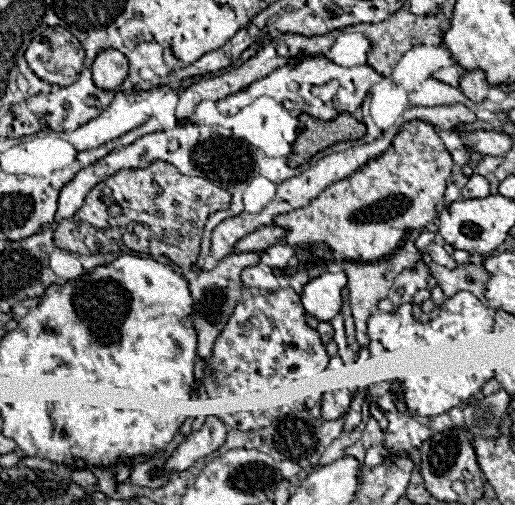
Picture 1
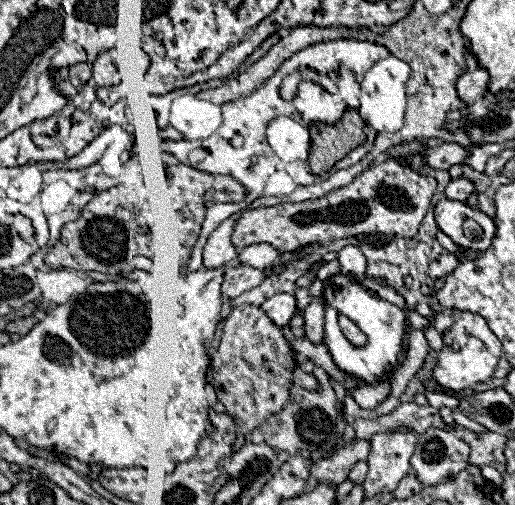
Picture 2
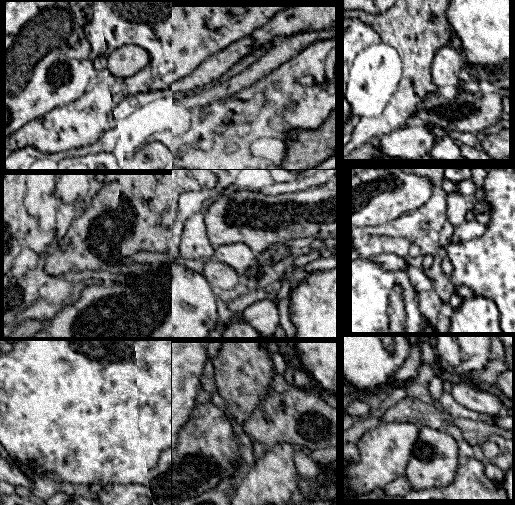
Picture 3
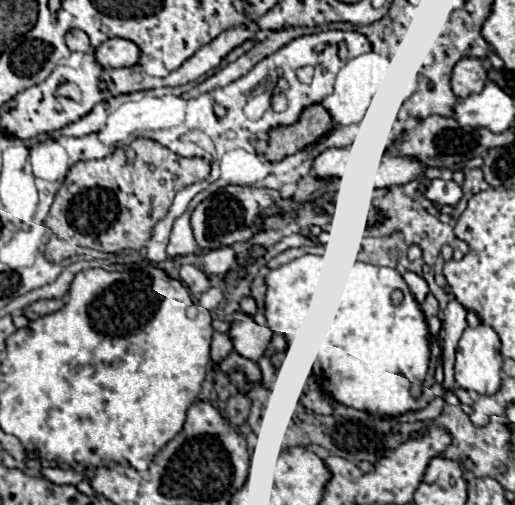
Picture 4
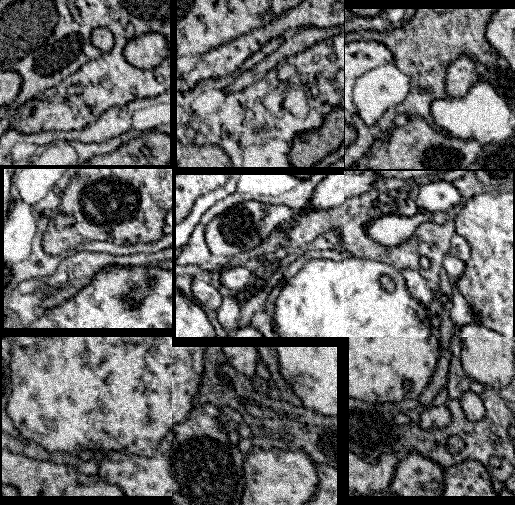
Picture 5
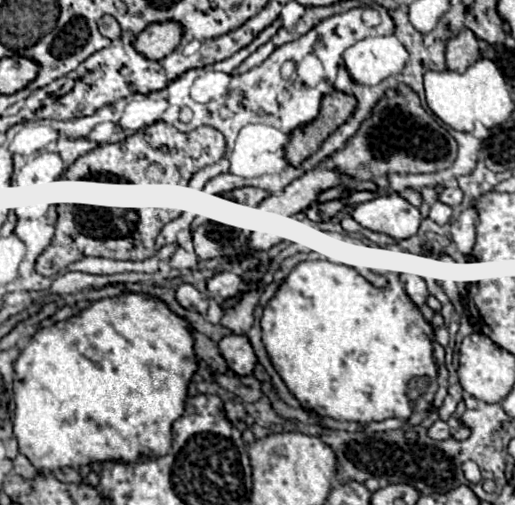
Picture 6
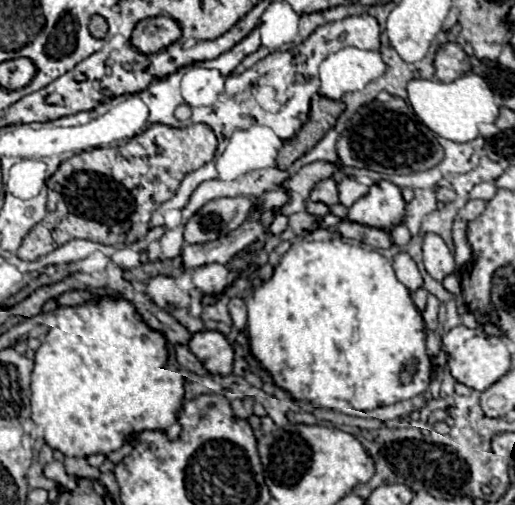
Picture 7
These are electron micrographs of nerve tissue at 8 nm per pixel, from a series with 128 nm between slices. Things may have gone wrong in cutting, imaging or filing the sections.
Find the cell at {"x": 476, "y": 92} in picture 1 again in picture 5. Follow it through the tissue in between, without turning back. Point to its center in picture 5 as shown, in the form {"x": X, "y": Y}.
{"x": 462, "y": 75}

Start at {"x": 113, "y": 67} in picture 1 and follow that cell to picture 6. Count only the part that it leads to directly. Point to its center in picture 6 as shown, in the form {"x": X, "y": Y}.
{"x": 159, "y": 41}

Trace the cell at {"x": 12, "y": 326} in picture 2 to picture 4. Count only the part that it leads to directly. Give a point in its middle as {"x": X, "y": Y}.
{"x": 35, "y": 311}

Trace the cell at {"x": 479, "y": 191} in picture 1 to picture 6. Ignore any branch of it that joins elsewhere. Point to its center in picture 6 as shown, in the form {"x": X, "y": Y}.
{"x": 452, "y": 196}

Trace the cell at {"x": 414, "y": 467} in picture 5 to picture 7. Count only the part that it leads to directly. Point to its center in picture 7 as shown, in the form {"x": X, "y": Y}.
{"x": 389, "y": 497}

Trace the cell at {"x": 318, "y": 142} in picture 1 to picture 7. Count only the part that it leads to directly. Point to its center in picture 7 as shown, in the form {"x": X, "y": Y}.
{"x": 325, "y": 112}

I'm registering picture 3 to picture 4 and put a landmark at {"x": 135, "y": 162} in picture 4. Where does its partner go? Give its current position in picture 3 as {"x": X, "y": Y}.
{"x": 152, "y": 160}

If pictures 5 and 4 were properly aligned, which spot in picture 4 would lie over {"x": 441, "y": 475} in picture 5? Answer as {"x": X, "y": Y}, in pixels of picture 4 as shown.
{"x": 454, "y": 490}

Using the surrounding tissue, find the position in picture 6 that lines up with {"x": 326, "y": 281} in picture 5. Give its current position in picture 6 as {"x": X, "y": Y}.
{"x": 321, "y": 286}

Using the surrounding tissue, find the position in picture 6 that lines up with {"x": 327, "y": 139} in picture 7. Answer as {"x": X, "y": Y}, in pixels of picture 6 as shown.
{"x": 335, "y": 135}

